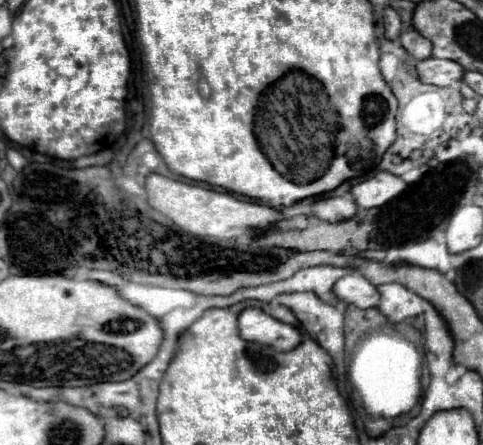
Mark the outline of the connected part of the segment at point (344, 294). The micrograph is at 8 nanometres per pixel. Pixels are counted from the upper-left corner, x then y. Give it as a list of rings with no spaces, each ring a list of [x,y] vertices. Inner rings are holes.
[[[352,272],[334,284],[334,294],[346,304],[356,304],[358,308],[374,308],[380,304],[380,294],[374,284],[370,284],[362,272]]]

